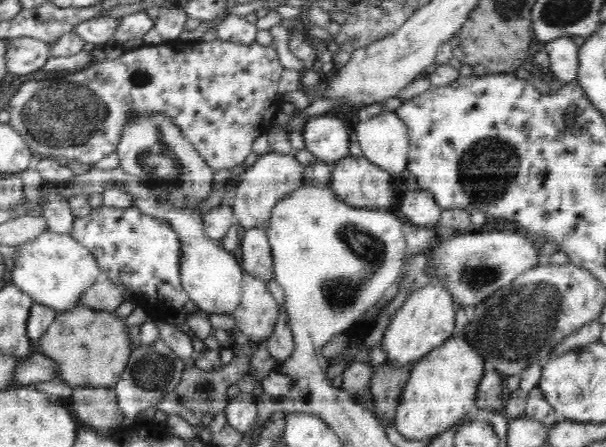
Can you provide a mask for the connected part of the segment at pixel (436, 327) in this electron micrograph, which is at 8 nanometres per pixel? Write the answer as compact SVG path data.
M432 282L412 292L404 304L395 312L381 340L381 349L386 353L386 363L402 366L418 361L433 347L442 346L454 334L454 316L457 306L452 293L438 282Z

